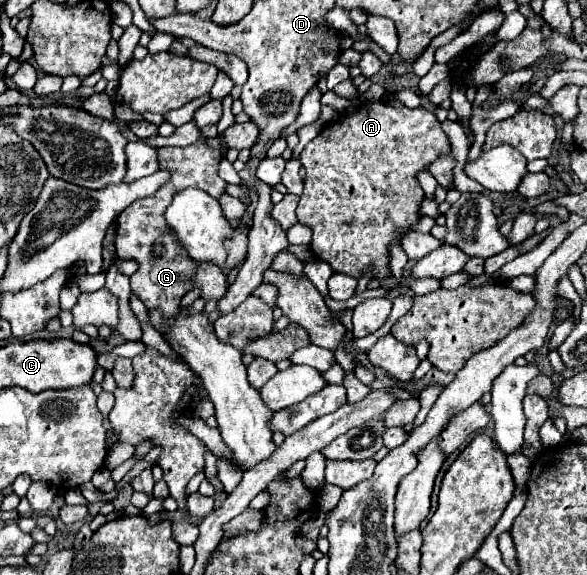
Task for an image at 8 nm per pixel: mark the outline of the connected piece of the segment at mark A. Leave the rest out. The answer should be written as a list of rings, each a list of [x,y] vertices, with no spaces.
[[[376,101],[376,103],[362,103],[358,107],[356,113],[352,115],[340,115],[334,123],[328,123],[324,125],[324,129],[320,131],[320,135],[316,139],[312,139],[304,151],[300,153],[300,163],[302,167],[306,169],[306,177],[304,177],[304,193],[300,195],[300,203],[298,203],[298,209],[296,209],[296,215],[298,215],[298,221],[308,225],[312,229],[312,241],[310,241],[310,251],[314,253],[316,259],[320,261],[326,261],[334,271],[338,273],[348,273],[352,277],[360,277],[360,273],[370,267],[374,271],[374,277],[376,279],[386,279],[390,277],[390,251],[388,251],[388,245],[392,239],[398,239],[408,233],[408,227],[414,225],[418,221],[418,209],[420,209],[420,203],[424,199],[424,191],[422,187],[418,185],[416,181],[416,173],[424,167],[428,167],[434,159],[438,159],[440,155],[444,153],[450,153],[450,141],[446,137],[446,133],[442,131],[440,127],[440,121],[434,117],[434,113],[418,107],[418,109],[408,109],[404,107],[400,101],[396,103],[382,103],[382,101]]]

